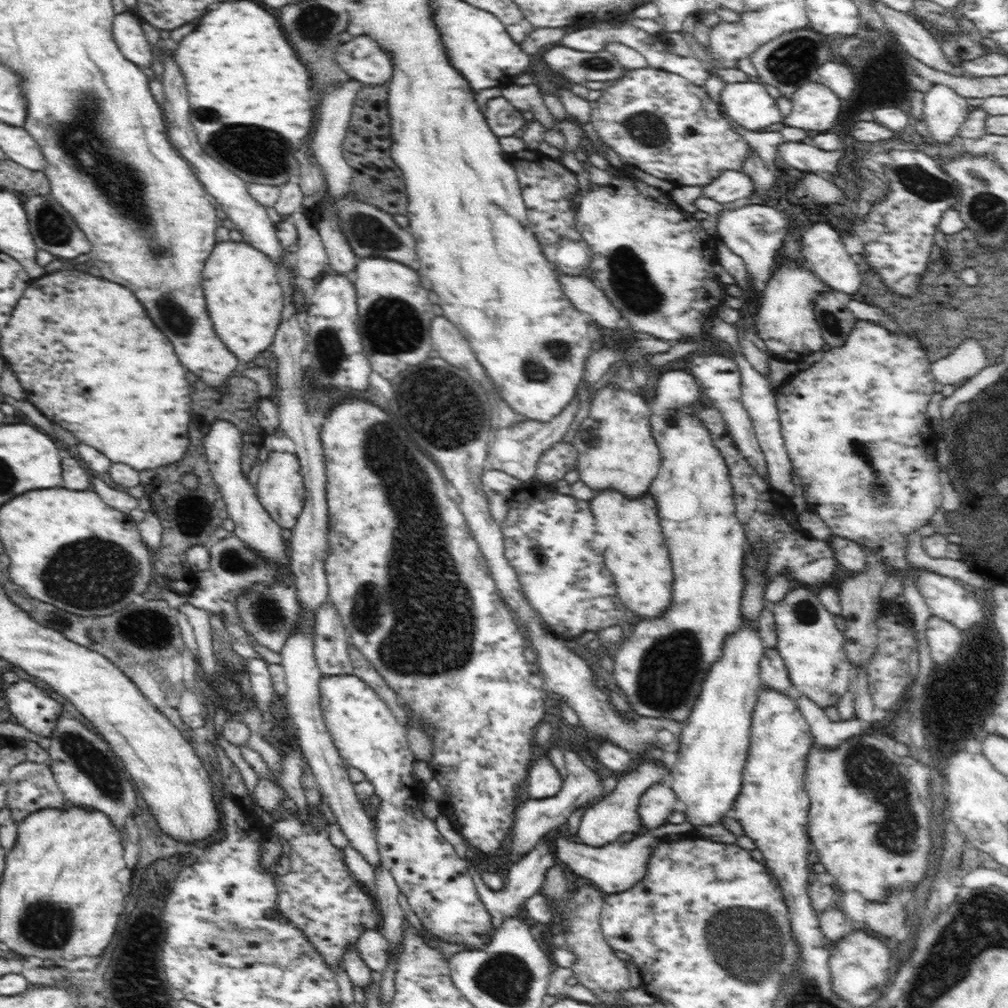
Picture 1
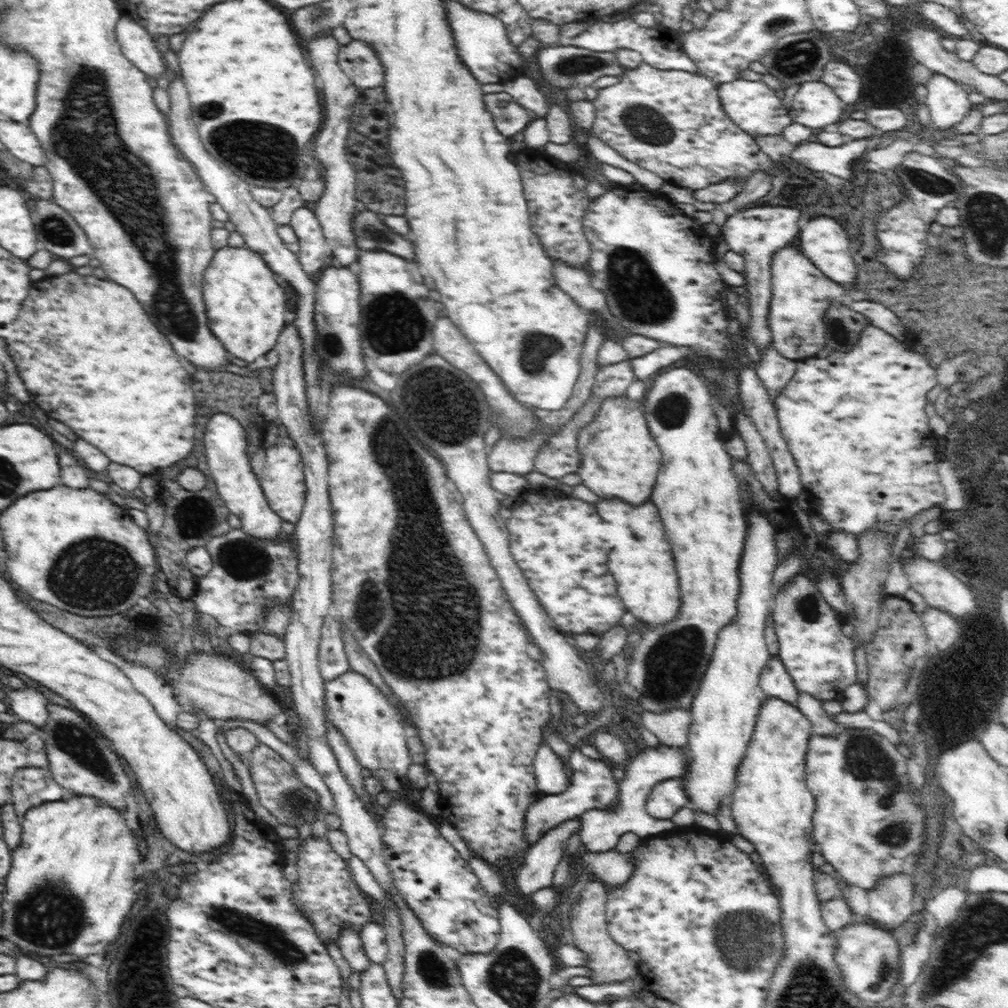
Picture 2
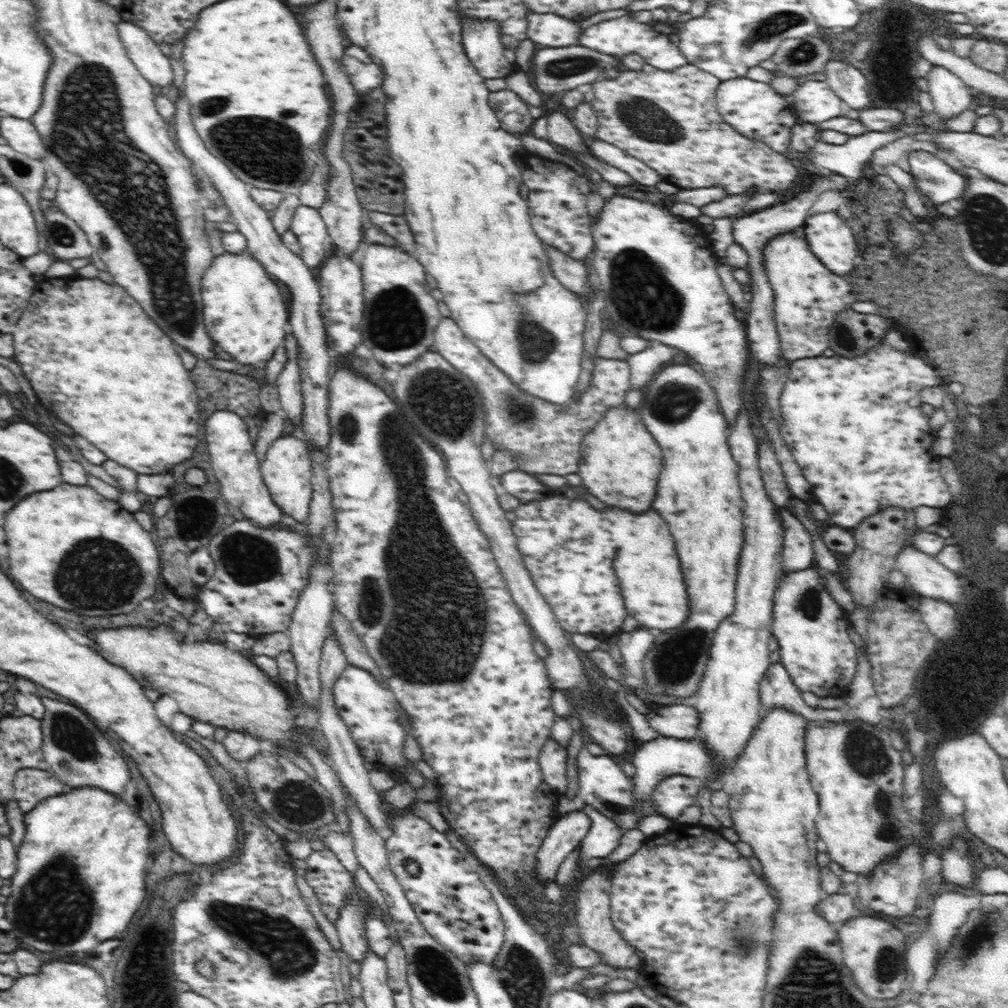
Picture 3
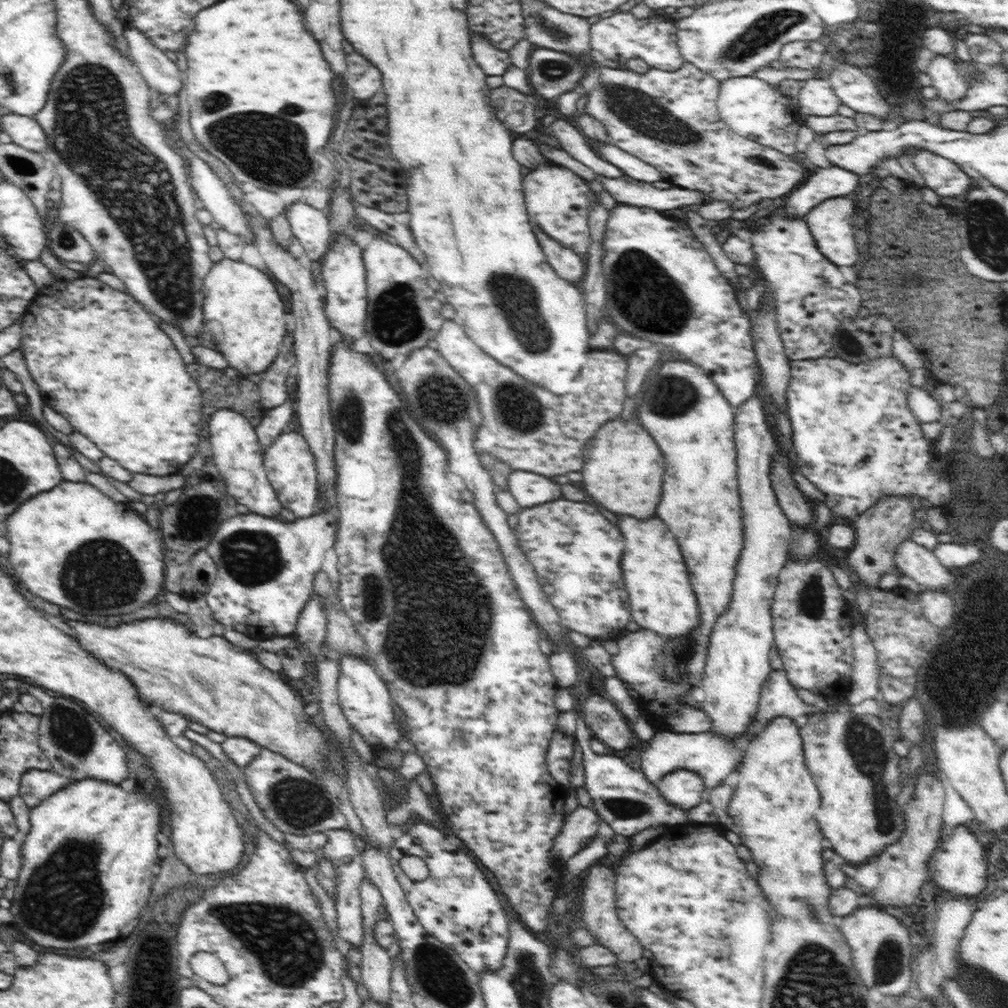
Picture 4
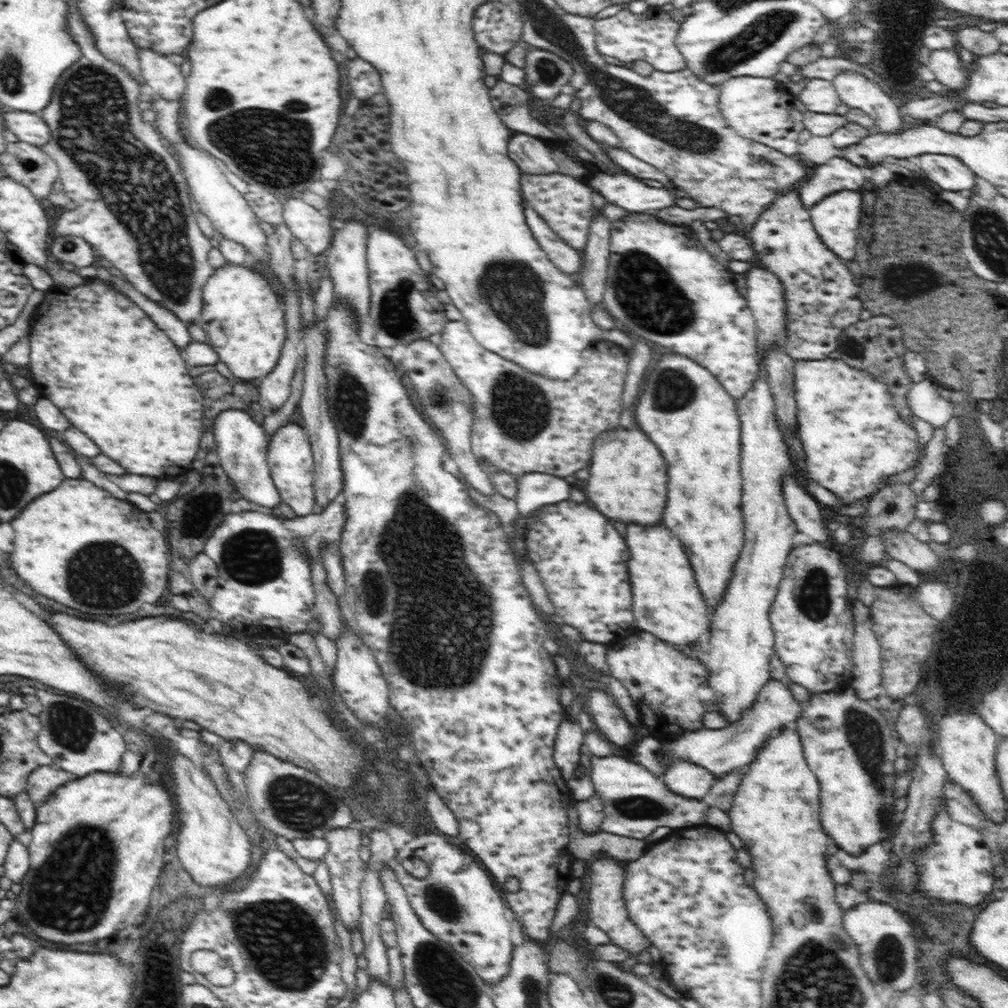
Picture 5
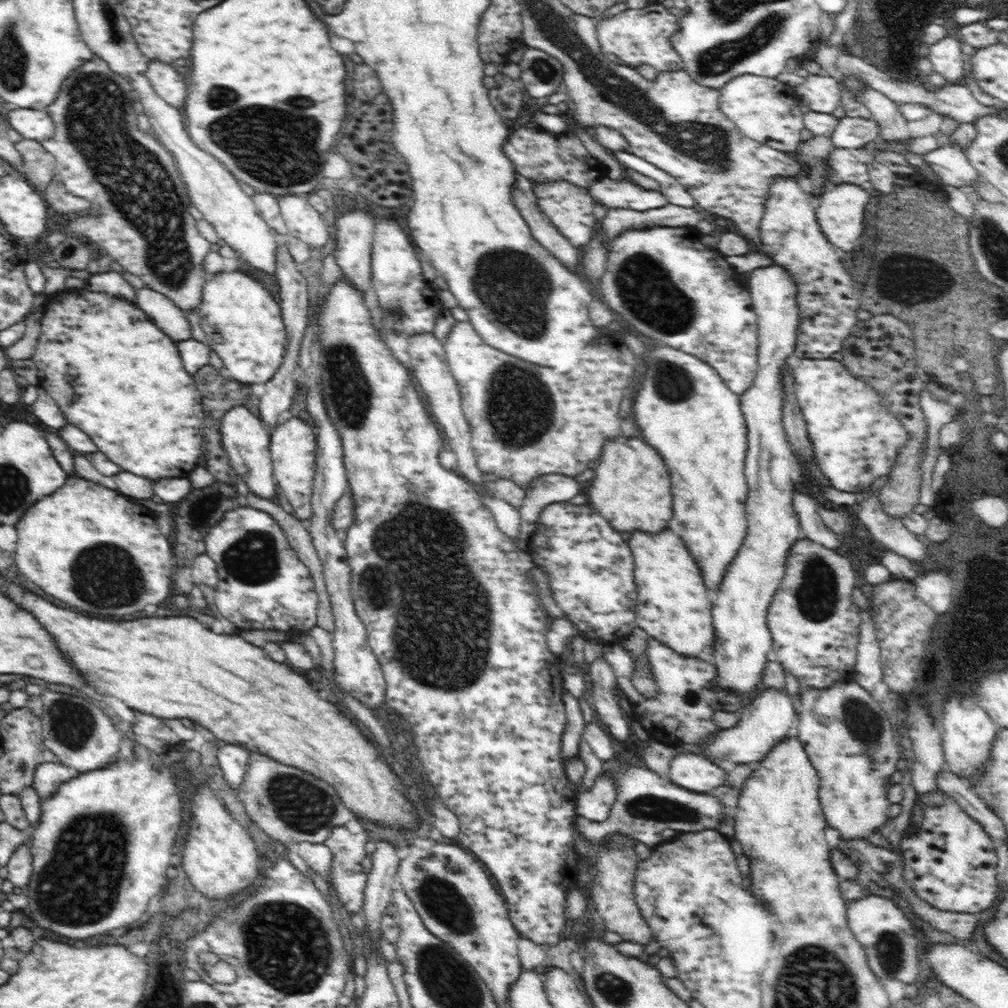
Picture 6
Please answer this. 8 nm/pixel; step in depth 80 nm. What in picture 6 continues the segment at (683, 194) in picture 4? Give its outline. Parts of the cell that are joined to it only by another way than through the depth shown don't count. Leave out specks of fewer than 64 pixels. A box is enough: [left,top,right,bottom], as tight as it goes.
[587,176,668,211]

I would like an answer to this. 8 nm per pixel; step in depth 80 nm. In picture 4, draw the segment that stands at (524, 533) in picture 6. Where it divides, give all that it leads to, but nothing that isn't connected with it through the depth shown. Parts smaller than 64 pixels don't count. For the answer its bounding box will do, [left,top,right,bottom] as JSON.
[505,470,567,508]

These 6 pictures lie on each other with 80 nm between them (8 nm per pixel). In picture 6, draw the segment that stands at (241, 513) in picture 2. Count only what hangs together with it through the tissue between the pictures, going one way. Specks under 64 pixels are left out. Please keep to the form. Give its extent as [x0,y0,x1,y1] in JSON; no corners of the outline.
[220,405,279,500]

